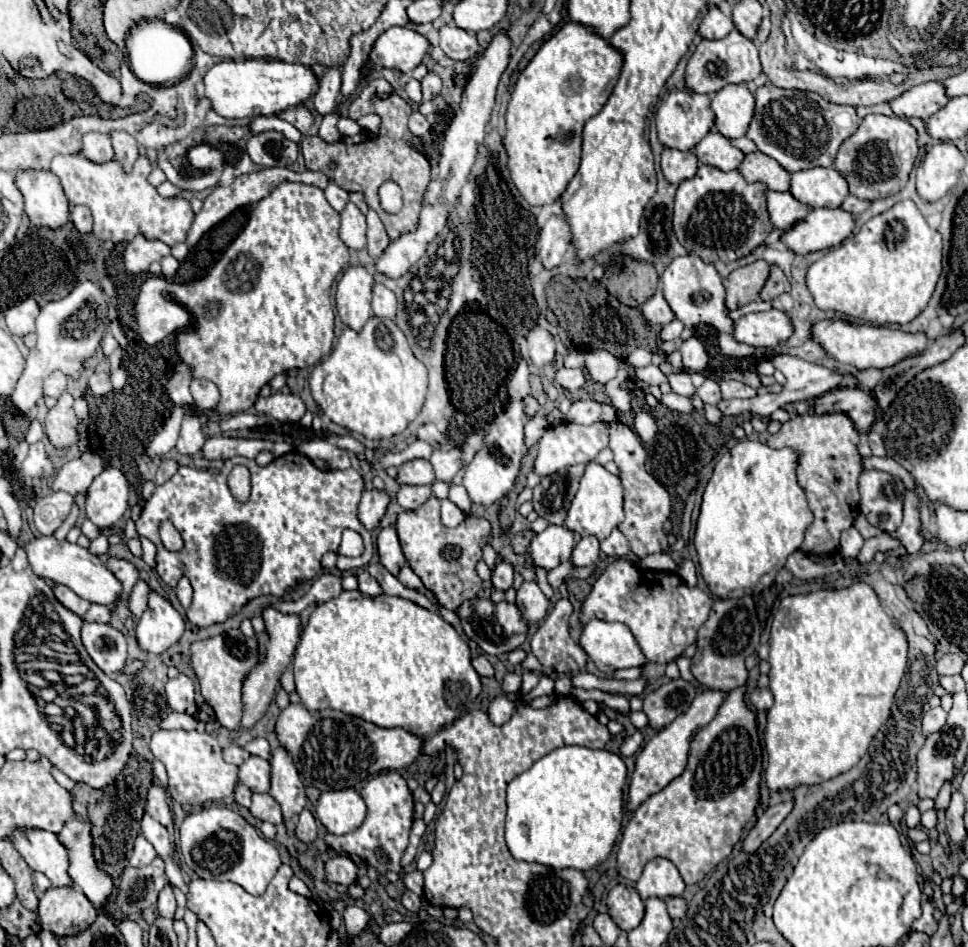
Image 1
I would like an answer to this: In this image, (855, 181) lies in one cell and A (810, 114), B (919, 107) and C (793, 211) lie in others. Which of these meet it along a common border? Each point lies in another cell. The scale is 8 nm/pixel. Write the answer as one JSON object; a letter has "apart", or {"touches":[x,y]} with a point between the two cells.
{"A":{"touches":[844,141]},"B":{"touches":[899,117]},"C":"apart"}

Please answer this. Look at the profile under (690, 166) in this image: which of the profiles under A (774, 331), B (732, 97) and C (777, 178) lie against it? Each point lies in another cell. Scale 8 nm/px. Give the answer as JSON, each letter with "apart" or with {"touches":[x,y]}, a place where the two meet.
{"A":"apart","B":"apart","C":"apart"}

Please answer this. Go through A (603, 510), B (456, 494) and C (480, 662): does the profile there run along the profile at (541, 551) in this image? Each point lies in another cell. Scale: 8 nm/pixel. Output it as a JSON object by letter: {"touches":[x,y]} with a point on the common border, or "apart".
{"A":{"touches":[568,528]},"B":"apart","C":"apart"}

